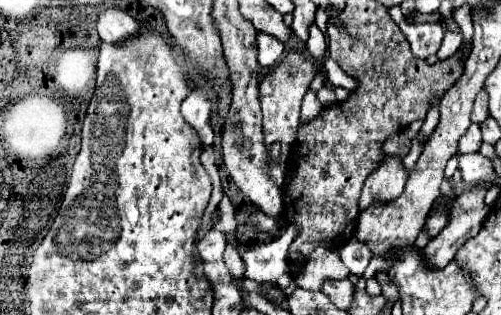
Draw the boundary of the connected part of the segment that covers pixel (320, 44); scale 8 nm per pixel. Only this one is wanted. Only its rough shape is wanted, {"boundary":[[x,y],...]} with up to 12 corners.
{"boundary":[[316,25],[310,27],[306,49],[314,61],[326,57],[326,37]]}

